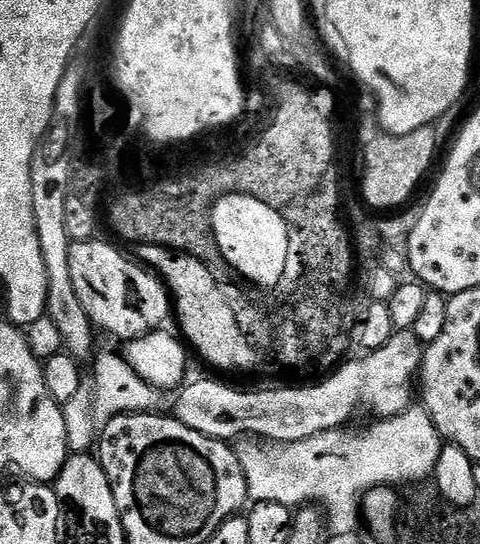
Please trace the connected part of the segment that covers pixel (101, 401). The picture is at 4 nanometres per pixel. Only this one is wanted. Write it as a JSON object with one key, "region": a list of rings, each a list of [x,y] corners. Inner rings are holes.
{"region":[[[99,352],[93,358],[94,374],[89,374],[88,380],[72,395],[72,399],[65,402],[62,414],[64,415],[64,427],[66,428],[66,446],[70,453],[90,453],[95,448],[96,442],[102,432],[102,428],[114,417],[121,413],[149,413],[157,410],[159,390],[150,385],[140,375],[136,375],[125,358],[114,353]]]}

